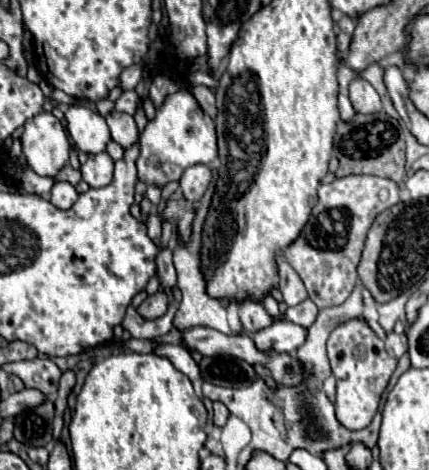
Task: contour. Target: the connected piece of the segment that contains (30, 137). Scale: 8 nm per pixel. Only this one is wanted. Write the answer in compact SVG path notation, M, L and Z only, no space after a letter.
M41 111L33 119L27 119L21 143L23 157L37 175L55 177L69 161L69 139L53 113Z

